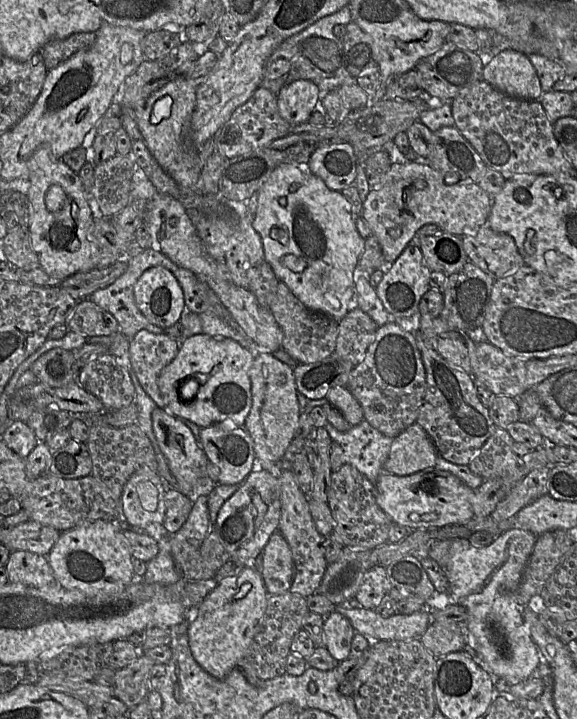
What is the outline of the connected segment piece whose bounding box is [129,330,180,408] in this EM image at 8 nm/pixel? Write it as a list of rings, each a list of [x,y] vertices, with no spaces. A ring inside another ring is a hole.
[[[141,330],[130,340],[129,354],[132,368],[145,392],[155,402],[157,407],[165,408],[166,396],[160,391],[158,378],[161,371],[177,356],[180,342],[165,334],[155,334]]]

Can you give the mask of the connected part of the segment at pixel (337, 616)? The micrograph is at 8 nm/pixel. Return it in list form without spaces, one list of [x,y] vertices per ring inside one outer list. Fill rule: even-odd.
[[[334,610],[324,618],[324,647],[338,662],[350,657],[351,643],[355,630],[350,621],[339,611]]]

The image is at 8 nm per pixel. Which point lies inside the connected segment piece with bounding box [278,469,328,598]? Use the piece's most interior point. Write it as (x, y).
(296, 525)

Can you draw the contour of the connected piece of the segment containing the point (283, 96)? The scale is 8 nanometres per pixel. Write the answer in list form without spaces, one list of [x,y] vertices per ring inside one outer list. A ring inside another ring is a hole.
[[[296,80],[282,87],[277,93],[281,117],[291,126],[304,124],[315,111],[318,87],[309,80]]]

